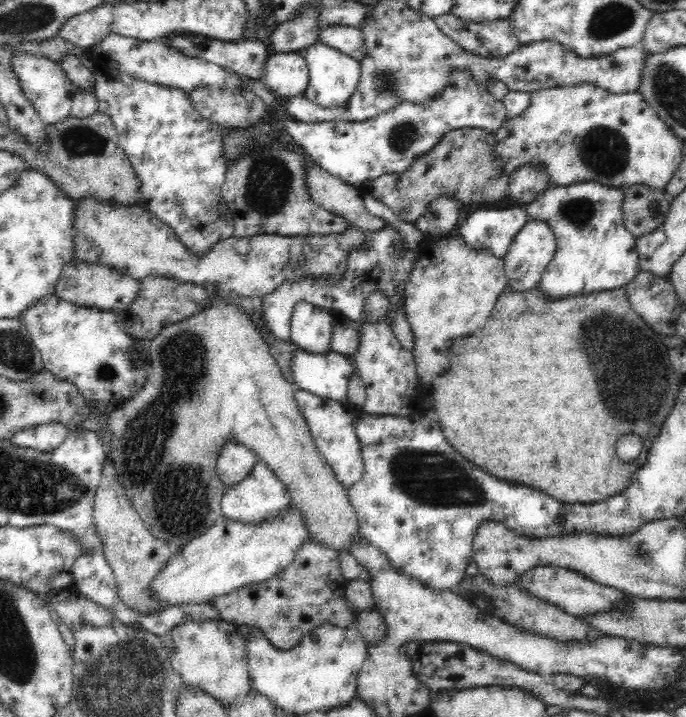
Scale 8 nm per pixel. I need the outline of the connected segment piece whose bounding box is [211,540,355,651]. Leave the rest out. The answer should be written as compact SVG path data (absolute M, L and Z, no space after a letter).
M308 540L282 572L268 580L214 597L211 605L218 611L220 619L243 629L258 628L276 648L288 651L322 623L340 628L354 625L355 615L345 603L346 584L339 567L338 551Z

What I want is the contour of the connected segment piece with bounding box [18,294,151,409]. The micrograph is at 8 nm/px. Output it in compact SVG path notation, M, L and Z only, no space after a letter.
M55 294L43 296L36 304L26 308L18 319L26 327L36 348L40 351L44 369L49 370L58 380L65 380L76 385L80 394L89 403L98 402L98 409L107 407L110 403L118 406L126 400L130 400L134 394L140 392L145 380L150 375L150 362L140 362L138 370L135 370L133 362L129 360L129 352L135 345L135 339L128 336L127 332L119 324L115 314L100 308L81 308L72 302L60 299Z

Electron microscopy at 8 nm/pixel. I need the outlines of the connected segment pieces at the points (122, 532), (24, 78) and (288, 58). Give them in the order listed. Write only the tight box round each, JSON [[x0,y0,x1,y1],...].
[[92,456,173,614],[12,52,77,125],[262,51,309,96]]

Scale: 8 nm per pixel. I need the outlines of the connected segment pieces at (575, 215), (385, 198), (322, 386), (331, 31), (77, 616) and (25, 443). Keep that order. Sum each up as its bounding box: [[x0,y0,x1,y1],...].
[[524,181,639,300],[364,128,510,223],[289,348,356,408],[318,25,368,61],[40,587,118,632],[11,422,70,452]]

